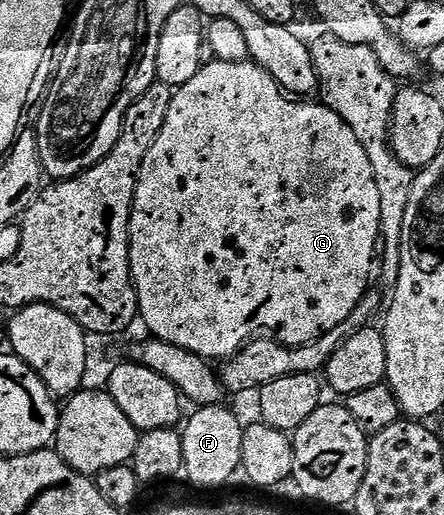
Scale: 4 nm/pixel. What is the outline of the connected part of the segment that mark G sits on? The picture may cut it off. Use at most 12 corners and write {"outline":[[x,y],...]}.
{"outline":[[248,60],[173,91],[128,246],[223,362],[365,299],[374,169]]}

